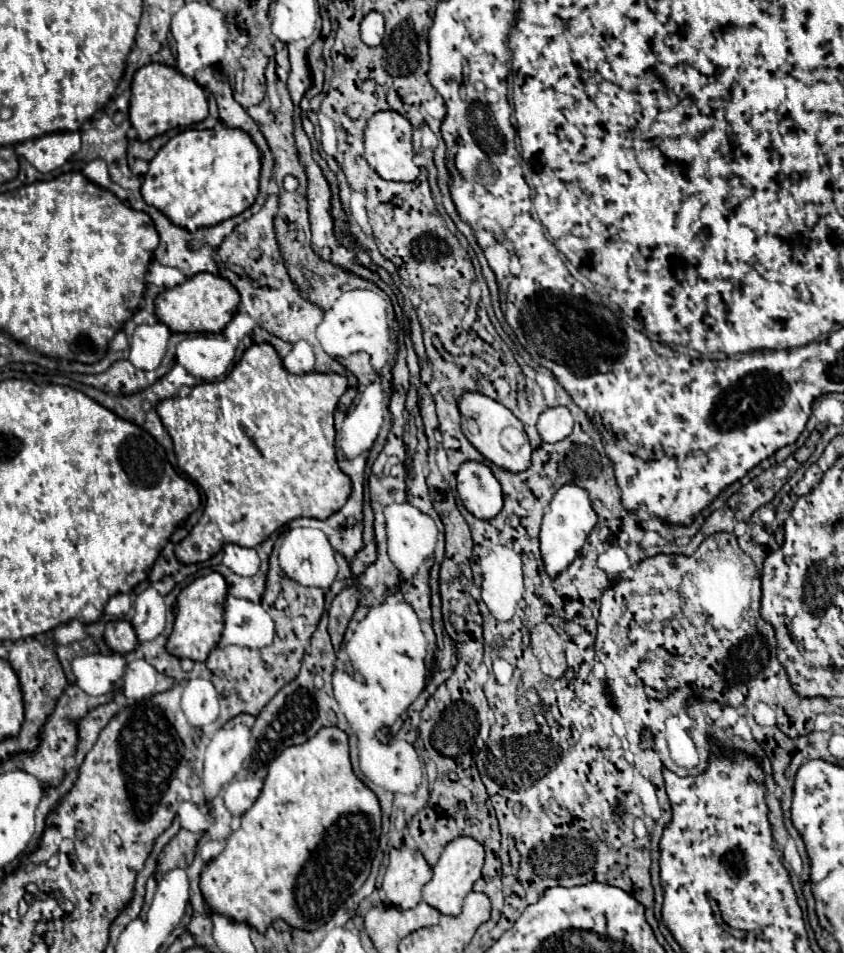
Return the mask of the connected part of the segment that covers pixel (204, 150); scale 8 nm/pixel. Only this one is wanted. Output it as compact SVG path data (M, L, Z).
M223 123L207 131L185 129L169 139L149 161L141 195L147 205L159 209L173 225L197 231L241 215L251 207L257 197L259 171L259 151L241 129L229 129Z

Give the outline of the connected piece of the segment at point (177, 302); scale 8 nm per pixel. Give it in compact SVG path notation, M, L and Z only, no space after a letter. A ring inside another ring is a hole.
M199 273L189 277L185 283L163 291L155 299L155 315L165 323L171 333L221 333L231 321L239 305L239 295L233 285L219 275Z

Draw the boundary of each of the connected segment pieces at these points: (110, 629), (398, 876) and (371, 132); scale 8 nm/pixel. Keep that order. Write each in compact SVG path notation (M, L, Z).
M115 619L105 625L105 643L111 651L125 655L125 653L131 653L139 641L129 621Z
M393 849L381 889L395 907L413 909L421 903L421 889L431 881L431 875L431 867L417 849Z
M377 111L369 117L365 127L365 159L367 163L387 181L415 181L419 167L413 163L413 143L411 143L411 123L397 111Z

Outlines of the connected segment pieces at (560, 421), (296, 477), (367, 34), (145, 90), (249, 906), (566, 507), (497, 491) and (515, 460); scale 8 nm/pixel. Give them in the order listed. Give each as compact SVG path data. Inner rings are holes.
M553 407L541 413L537 431L545 443L557 443L565 439L573 429L573 415L567 407Z
M261 343L261 345L251 345L241 361L231 369L231 373L219 381L213 383L201 383L197 387L191 389L191 393L187 397L173 397L173 399L165 399L157 405L157 413L161 417L163 427L169 431L173 445L175 445L175 455L177 455L177 467L189 477L193 479L205 493L205 511L199 519L199 523L191 529L191 533L175 545L175 557L179 563L189 565L189 563L203 563L207 559L211 559L213 555L217 555L223 545L227 543L235 543L241 547L257 547L259 543L263 543L271 533L275 533L277 529L281 529L285 523L297 519L297 517L313 517L313 519L327 519L333 513L337 513L345 501L351 495L351 481L349 477L339 469L337 459L335 459L335 427L333 427L333 411L337 407L339 397L347 391L347 379L343 375L337 373L305 373L305 375L293 375L289 371L285 371L277 351L269 345L269 343Z
M369 11L363 19L361 19L361 39L365 45L379 45L381 39L383 39L383 25L385 25L385 19L379 11Z
M151 63L141 67L133 75L129 119L133 129L137 131L139 141L149 141L151 137L163 135L165 131L175 127L195 125L205 117L207 117L207 99L203 87L193 79L185 79L185 75L181 75L177 69Z
M323 727L313 739L309 739L303 745L297 747L289 747L285 749L271 765L269 765L269 773L265 777L261 795L257 797L257 801L253 803L253 807L241 817L241 827L237 831L233 831L229 835L229 839L225 841L225 849L223 853L209 861L205 871L201 873L201 893L205 903L211 907L213 913L225 915L233 921L239 923L247 923L251 927L255 927L259 933L263 933L275 919L283 919L287 925L295 927L295 929L303 929L303 931L315 931L319 927L323 927L333 915L335 911L347 901L347 895L351 897L369 877L371 871L371 861L375 857L377 851L377 841L379 841L379 833L381 833L381 809L379 809L379 801L375 797L375 793L365 787L353 773L351 769L351 761L349 761L349 743L347 743L347 735L337 729L337 727Z
M569 483L555 493L549 513L543 515L543 525L541 525L541 533L539 533L543 565L551 579L555 579L561 571L565 571L571 565L571 561L579 555L585 539L589 537L589 533L595 525L597 525L597 515L591 507L591 501L589 501L589 495L585 489Z
M465 461L457 473L457 493L479 519L493 519L503 507L503 491L491 469L479 461Z
M465 391L459 401L459 413L461 413L461 429L465 433L465 437L471 441L471 445L483 455L487 457L491 463L507 469L507 471L513 471L513 473L519 473L519 471L525 471L531 463L531 447L529 447L529 437L521 425L521 421L507 409L503 407L501 403L497 403L495 399L483 395L483 393L477 393L477 391ZM507 429L515 429L515 435L519 437L513 437L513 433L505 433Z

